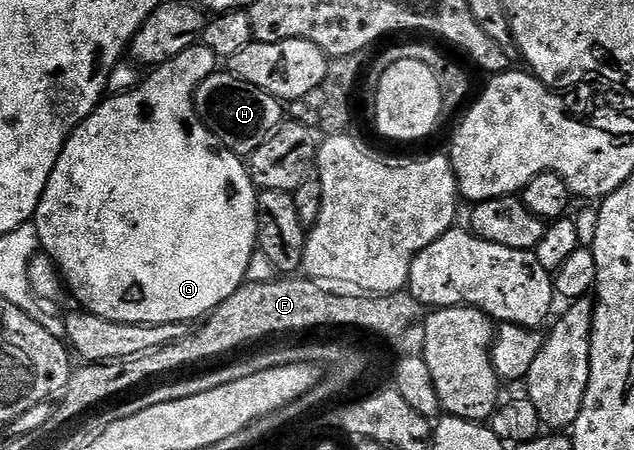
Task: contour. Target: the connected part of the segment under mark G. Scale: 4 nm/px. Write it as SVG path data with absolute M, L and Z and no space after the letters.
M201 42L189 46L189 50L181 50L181 54L177 54L177 58L173 58L169 62L165 62L161 67L154 69L150 73L151 77L144 79L133 89L132 92L126 92L120 96L113 96L104 99L94 112L83 119L77 127L71 131L71 137L65 142L65 146L61 150L61 154L57 158L57 166L53 166L53 170L49 174L49 182L45 186L45 190L39 199L39 205L33 217L33 223L37 234L39 235L40 249L49 258L53 258L53 262L59 268L59 275L63 277L66 287L80 300L82 307L86 311L97 314L101 318L105 318L109 322L121 322L122 324L186 324L188 322L199 322L211 315L216 308L220 308L223 303L231 297L238 288L242 288L248 279L247 271L251 268L251 259L257 256L257 245L259 243L259 198L255 184L251 180L251 176L247 173L246 163L234 152L230 152L224 144L219 143L219 139L214 136L208 128L203 125L201 118L195 109L195 91L197 86L201 86L201 82L205 82L205 78L209 78L220 67L221 60L213 54L213 50L209 50L209 46L205 46Z

